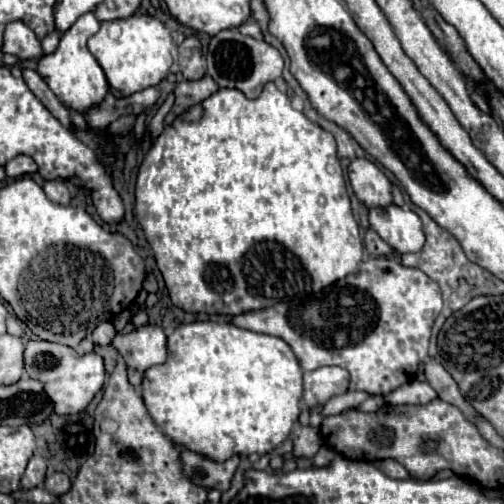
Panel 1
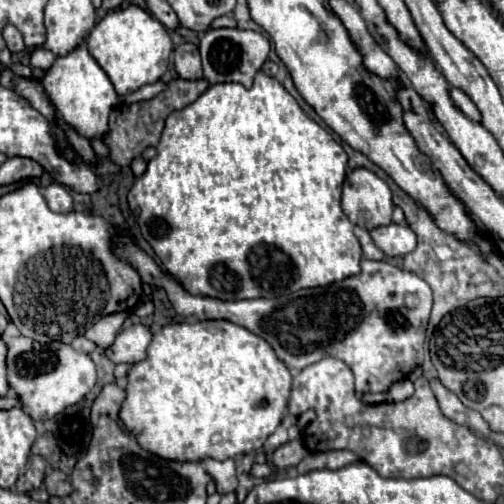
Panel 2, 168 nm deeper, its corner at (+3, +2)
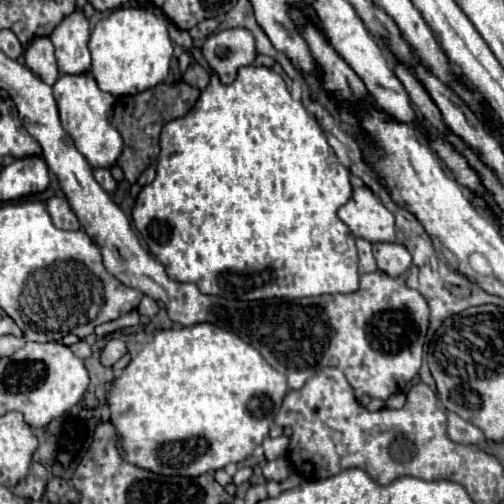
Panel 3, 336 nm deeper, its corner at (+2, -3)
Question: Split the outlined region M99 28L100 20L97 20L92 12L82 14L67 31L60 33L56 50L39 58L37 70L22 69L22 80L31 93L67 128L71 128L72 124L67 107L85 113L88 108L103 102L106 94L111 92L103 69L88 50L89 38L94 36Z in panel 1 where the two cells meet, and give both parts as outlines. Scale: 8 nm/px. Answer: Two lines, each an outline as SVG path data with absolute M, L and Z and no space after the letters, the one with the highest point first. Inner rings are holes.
M92 12L82 14L67 31L60 33L56 50L41 56L36 68L36 72L47 82L59 101L65 107L71 107L81 113L103 102L106 94L111 92L103 69L88 50L89 38L94 36L99 28L100 20L97 20Z
M22 69L22 72L22 80L25 81L31 93L45 105L45 108L47 108L47 110L51 112L51 115L55 116L63 126L71 128L72 120L70 120L70 112L68 112L67 107L59 101L59 98L53 94L50 86L41 78L41 75L39 75L36 70L31 69Z

